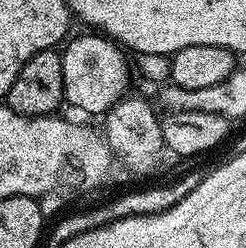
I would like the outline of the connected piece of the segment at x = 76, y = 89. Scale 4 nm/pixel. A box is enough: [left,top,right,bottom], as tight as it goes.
[62,34,133,117]

